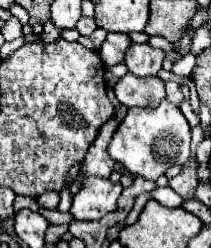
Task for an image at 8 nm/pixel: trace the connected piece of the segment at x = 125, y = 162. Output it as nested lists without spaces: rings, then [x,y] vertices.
[[[163,99],[157,107],[133,107],[127,111],[119,129],[115,131],[107,151],[113,161],[121,163],[133,175],[141,175],[145,179],[155,181],[165,175],[165,171],[173,165],[185,165],[191,157],[189,151],[191,135],[189,123],[179,111],[177,105]]]

